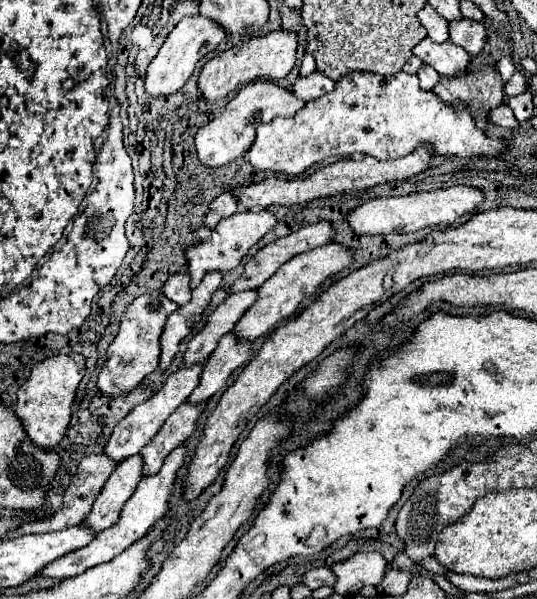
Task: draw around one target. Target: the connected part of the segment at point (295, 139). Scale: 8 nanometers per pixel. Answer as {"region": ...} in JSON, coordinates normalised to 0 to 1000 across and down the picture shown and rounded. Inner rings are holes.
{"region":[[[652,120],[626,137],[626,147],[615,157],[577,167],[551,194],[514,194],[503,207],[480,207],[462,267],[480,284],[547,297],[585,270],[603,270],[615,260],[670,254],[700,264],[749,264],[790,240],[808,240],[804,254],[812,260],[849,264],[927,264],[946,244],[935,230],[905,227],[905,220],[886,210],[868,174],[853,167],[831,174],[816,167],[808,154],[790,154],[771,124],[741,120],[711,127],[693,120]]]}

